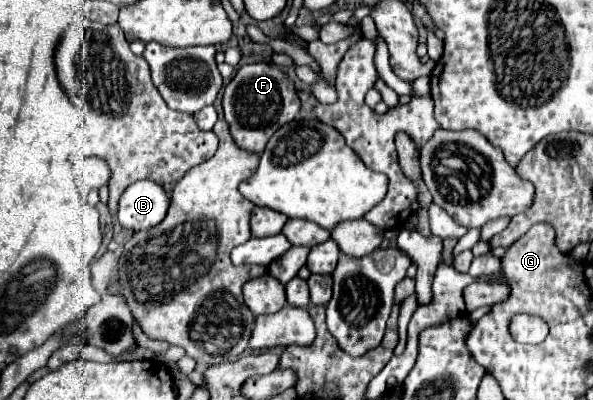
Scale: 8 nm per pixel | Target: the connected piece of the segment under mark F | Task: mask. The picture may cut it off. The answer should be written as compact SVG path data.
M249 64L241 66L235 78L225 86L223 94L223 110L225 122L229 124L229 132L235 144L247 152L261 154L267 140L279 130L283 124L291 122L301 108L301 100L295 92L291 78L281 72L275 64Z

